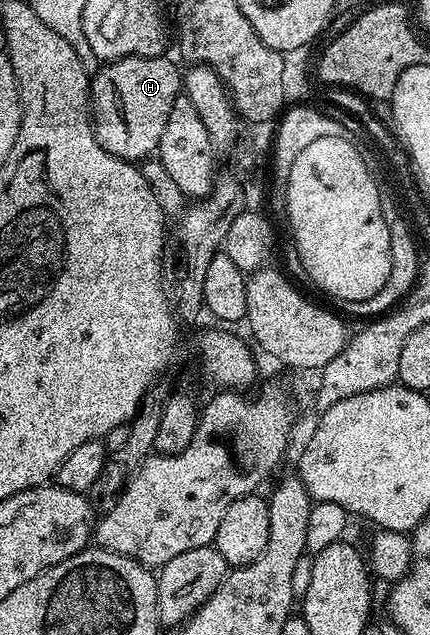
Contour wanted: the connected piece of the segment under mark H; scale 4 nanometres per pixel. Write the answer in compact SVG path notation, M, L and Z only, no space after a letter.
M165 55L124 57L103 63L90 81L90 102L94 133L112 154L121 160L142 162L158 151L160 134L168 123L168 114L183 91L184 76Z

